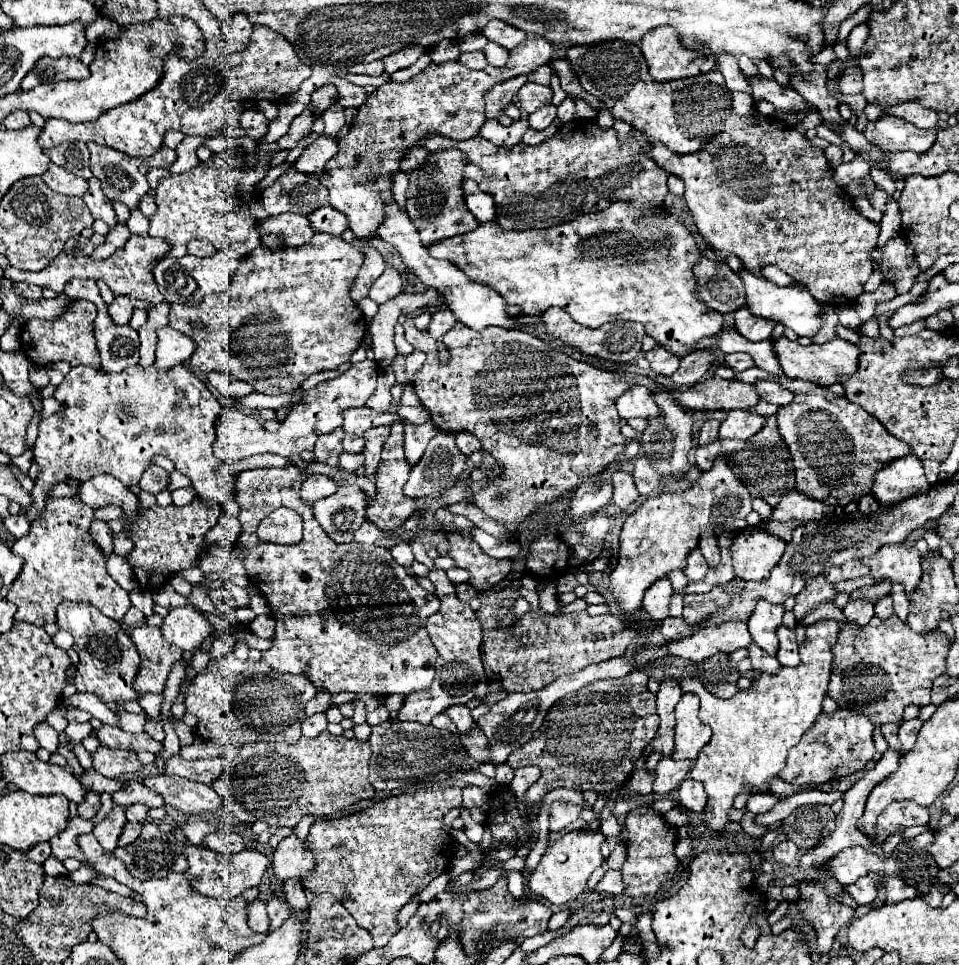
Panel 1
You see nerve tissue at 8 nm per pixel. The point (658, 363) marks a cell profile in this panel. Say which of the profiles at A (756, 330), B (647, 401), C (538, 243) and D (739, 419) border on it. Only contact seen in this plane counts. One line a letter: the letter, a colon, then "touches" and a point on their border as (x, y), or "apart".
A: apart
B: apart
C: touches (668, 349)
D: apart

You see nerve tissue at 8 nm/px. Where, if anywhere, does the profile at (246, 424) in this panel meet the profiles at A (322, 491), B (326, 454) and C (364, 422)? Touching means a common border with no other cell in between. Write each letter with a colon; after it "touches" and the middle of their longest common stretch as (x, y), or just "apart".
A: apart
B: touches (322, 434)
C: touches (348, 409)

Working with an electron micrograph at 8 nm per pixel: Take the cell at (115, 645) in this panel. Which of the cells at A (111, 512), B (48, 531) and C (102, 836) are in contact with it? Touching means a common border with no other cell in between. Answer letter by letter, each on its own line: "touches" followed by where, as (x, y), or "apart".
A: apart
B: touches (87, 603)
C: apart

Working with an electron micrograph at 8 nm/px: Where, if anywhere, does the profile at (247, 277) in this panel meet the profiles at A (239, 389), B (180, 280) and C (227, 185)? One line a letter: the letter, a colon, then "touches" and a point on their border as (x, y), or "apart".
A: touches (235, 377)
B: touches (212, 293)
C: touches (252, 252)

